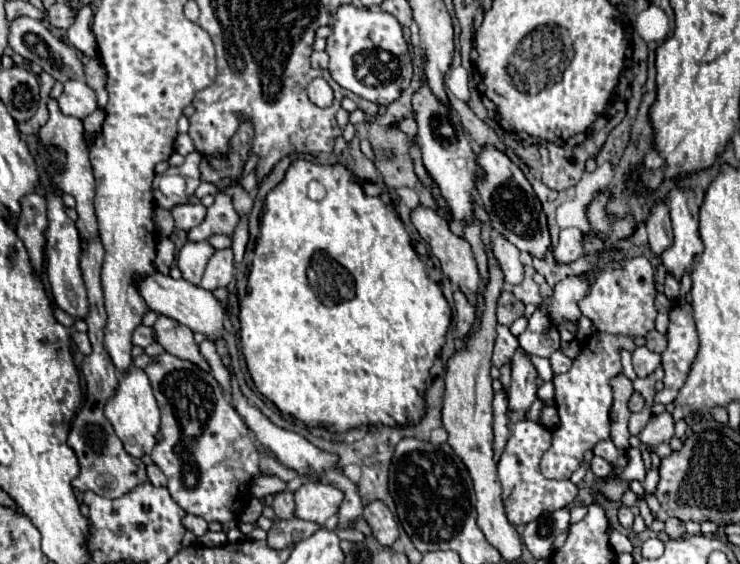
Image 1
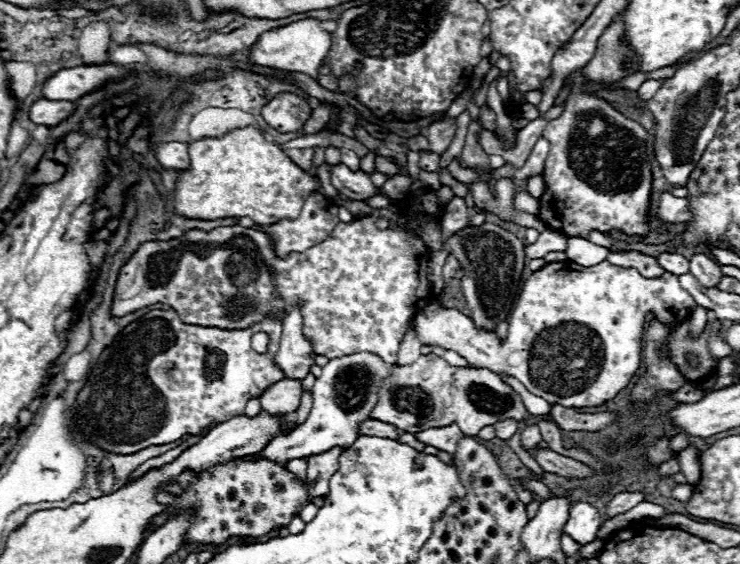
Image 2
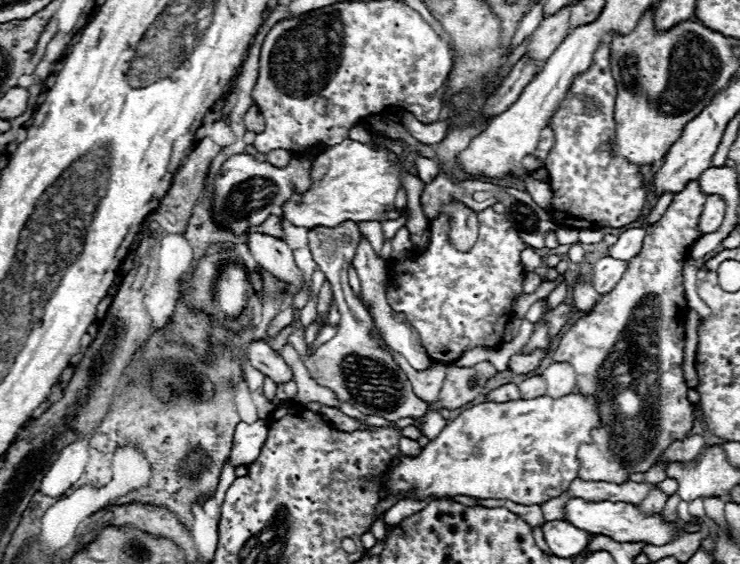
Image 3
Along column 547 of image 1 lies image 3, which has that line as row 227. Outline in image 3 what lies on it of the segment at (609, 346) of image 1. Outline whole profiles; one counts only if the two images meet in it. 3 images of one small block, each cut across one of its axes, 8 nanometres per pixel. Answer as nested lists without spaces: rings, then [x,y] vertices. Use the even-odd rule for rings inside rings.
[[[460,202],[444,206],[442,212],[446,212],[452,218],[452,222],[450,222],[450,240],[452,240],[452,244],[458,250],[468,250],[478,238],[476,214]]]

